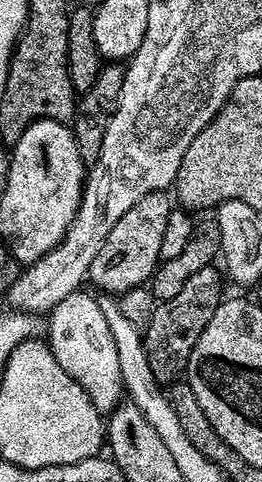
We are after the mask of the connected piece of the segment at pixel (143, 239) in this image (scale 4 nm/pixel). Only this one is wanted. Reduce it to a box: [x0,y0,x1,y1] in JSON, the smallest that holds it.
[90,191,172,294]

